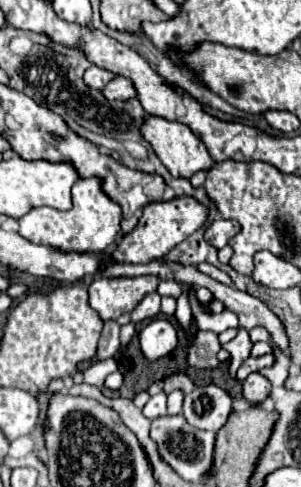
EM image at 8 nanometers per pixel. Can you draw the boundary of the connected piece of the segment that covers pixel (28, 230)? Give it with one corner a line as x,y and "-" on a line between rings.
84,178
72,186
72,210
58,212
54,208
34,208
24,218
18,220
18,234
32,244
42,244
50,248
58,248
62,252
92,252
98,254
106,250
116,236
120,234
122,210
116,202
112,202
100,188
98,178

